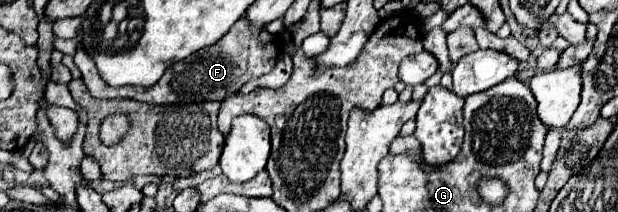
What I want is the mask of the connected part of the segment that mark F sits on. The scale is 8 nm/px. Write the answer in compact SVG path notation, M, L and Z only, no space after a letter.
M240 19L218 43L196 51L194 55L186 57L184 61L174 63L174 67L170 67L154 87L130 87L130 85L128 87L108 87L100 79L96 65L92 65L92 59L86 55L86 51L82 47L78 47L78 51L74 55L74 63L82 71L82 81L86 83L88 91L98 99L136 99L136 101L150 103L150 105L174 105L174 103L226 99L234 91L240 91L240 87L246 81L270 73L276 65L278 47L280 47L280 41L274 35L270 35L266 29L248 27L248 21Z

